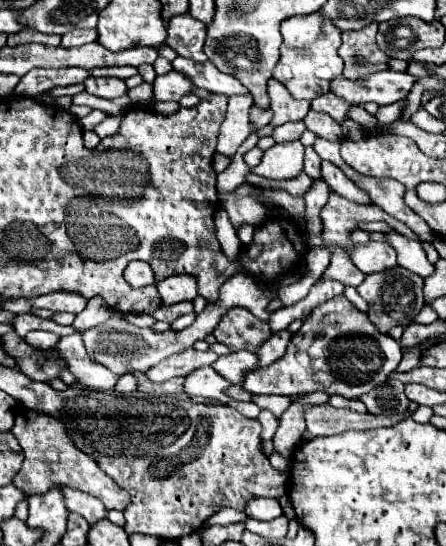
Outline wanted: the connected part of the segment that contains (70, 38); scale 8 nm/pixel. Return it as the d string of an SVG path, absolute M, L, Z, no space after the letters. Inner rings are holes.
M70 30L62 36L62 48L76 48L88 42L94 42L98 38L98 32L94 30Z

